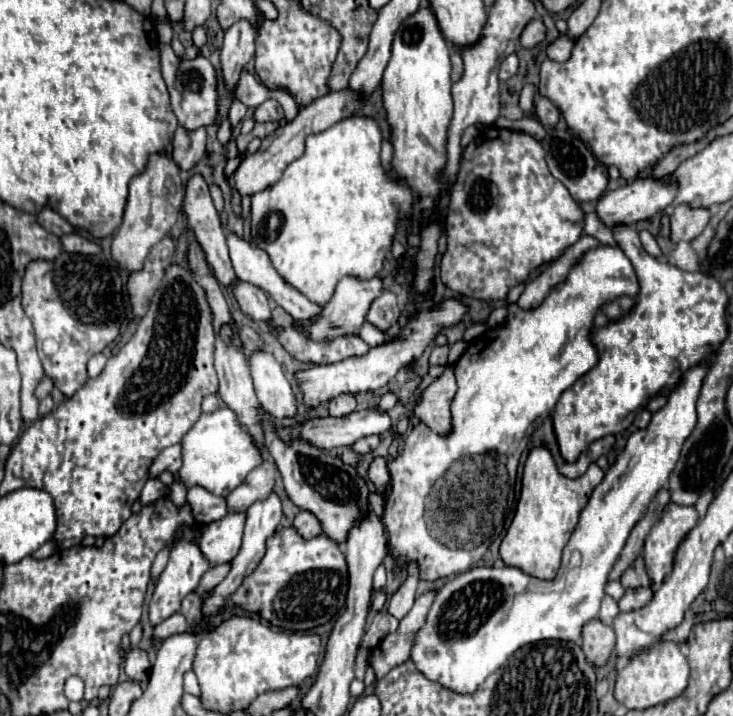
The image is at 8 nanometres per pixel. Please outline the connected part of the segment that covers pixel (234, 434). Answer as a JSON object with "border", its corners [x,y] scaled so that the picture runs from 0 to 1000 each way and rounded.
{"border":[[[304,567],[288,578],[274,578],[269,592],[250,612],[250,651],[244,656],[244,668],[255,682],[277,679],[296,693],[310,693],[321,684],[334,665],[359,645],[356,626],[348,623],[345,609],[337,603],[332,592],[326,592],[323,578]]]}

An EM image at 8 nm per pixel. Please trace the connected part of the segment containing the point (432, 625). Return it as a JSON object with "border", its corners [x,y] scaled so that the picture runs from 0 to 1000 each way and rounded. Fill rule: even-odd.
{"border":[[[965,508],[937,517],[915,547],[913,561],[891,578],[888,592],[858,609],[853,628],[795,709],[754,810],[735,810],[700,791],[651,791],[599,824],[583,872],[569,883],[561,908],[561,919],[585,950],[621,966],[643,969],[711,902],[752,891],[779,897],[793,891],[793,877],[817,858],[828,804],[853,765],[864,735],[874,726],[891,693],[910,676],[910,665],[926,642],[932,615],[948,598],[948,561],[962,522]]]}

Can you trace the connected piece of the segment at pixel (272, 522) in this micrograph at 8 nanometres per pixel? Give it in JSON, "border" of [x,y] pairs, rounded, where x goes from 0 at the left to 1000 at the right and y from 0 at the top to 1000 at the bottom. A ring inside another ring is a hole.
{"border":[[[370,687],[362,698],[345,701],[345,704],[340,707],[340,712],[337,712],[337,732],[334,732],[334,746],[332,746],[332,763],[329,763],[326,774],[315,782],[315,788],[318,788],[318,791],[315,791],[315,799],[310,802],[310,807],[307,807],[302,816],[296,816],[296,818],[291,821],[291,832],[277,844],[277,858],[280,858],[282,863],[291,863],[291,860],[304,849],[310,832],[318,830],[318,827],[326,821],[326,816],[332,813],[332,807],[340,804],[340,802],[351,793],[353,782],[356,782],[359,774],[362,774],[362,754],[375,746],[375,737],[378,737],[383,721],[386,721],[386,715],[383,715],[383,696],[381,696],[375,687]]]}

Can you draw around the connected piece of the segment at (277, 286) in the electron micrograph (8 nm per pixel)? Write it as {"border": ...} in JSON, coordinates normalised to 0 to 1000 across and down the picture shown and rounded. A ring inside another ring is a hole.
{"border":[[[318,324],[310,327],[310,344],[312,344],[312,358],[315,358],[315,366],[318,366],[318,372],[321,372],[321,383],[326,385],[326,391],[340,394],[340,397],[348,397],[348,399],[353,399],[356,405],[362,405],[362,408],[364,408],[389,436],[394,436],[408,453],[413,453],[413,455],[419,458],[419,455],[424,455],[424,450],[441,436],[441,427],[438,427],[438,425],[424,422],[424,419],[416,416],[405,402],[400,402],[397,397],[392,397],[386,385],[381,385],[381,380],[378,380],[378,377],[372,374],[372,369],[370,369],[367,355],[364,355],[359,346],[353,346],[353,344],[345,341],[345,338],[332,335],[329,330],[323,330],[323,327],[318,327]]]}

